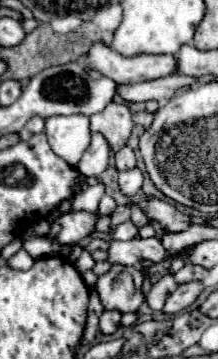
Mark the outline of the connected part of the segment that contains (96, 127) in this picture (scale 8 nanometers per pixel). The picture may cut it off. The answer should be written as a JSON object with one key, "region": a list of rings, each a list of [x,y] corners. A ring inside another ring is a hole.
{"region":[[[111,102],[103,112],[91,116],[91,132],[103,134],[113,150],[119,150],[127,142],[131,128],[133,120],[127,104]]]}

